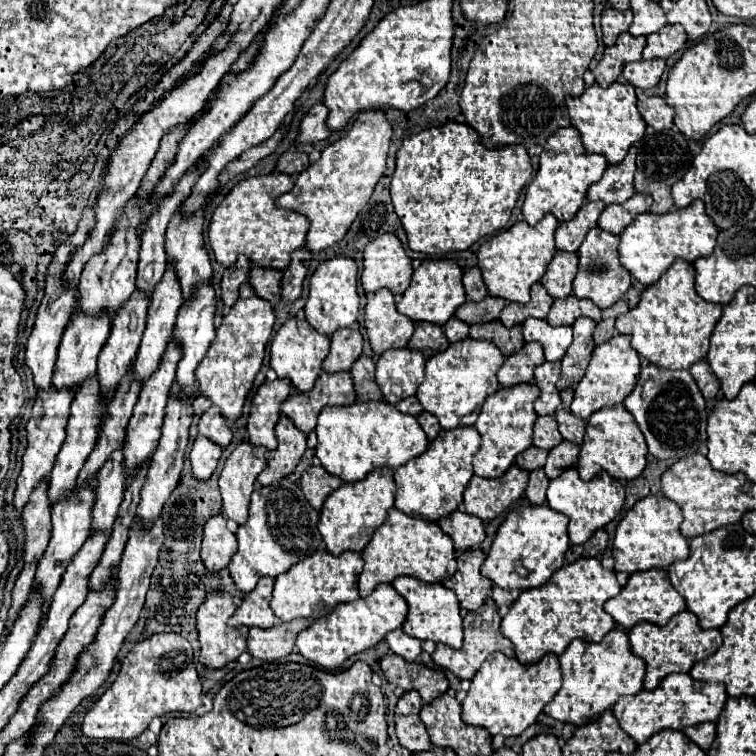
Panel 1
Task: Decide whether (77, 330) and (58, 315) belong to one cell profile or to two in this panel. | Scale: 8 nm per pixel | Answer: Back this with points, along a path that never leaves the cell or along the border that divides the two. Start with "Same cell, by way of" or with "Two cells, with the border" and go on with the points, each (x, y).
Two cells, with the border (52, 387), (52, 375), (58, 356), (58, 345), (60, 345), (63, 334), (72, 317)

